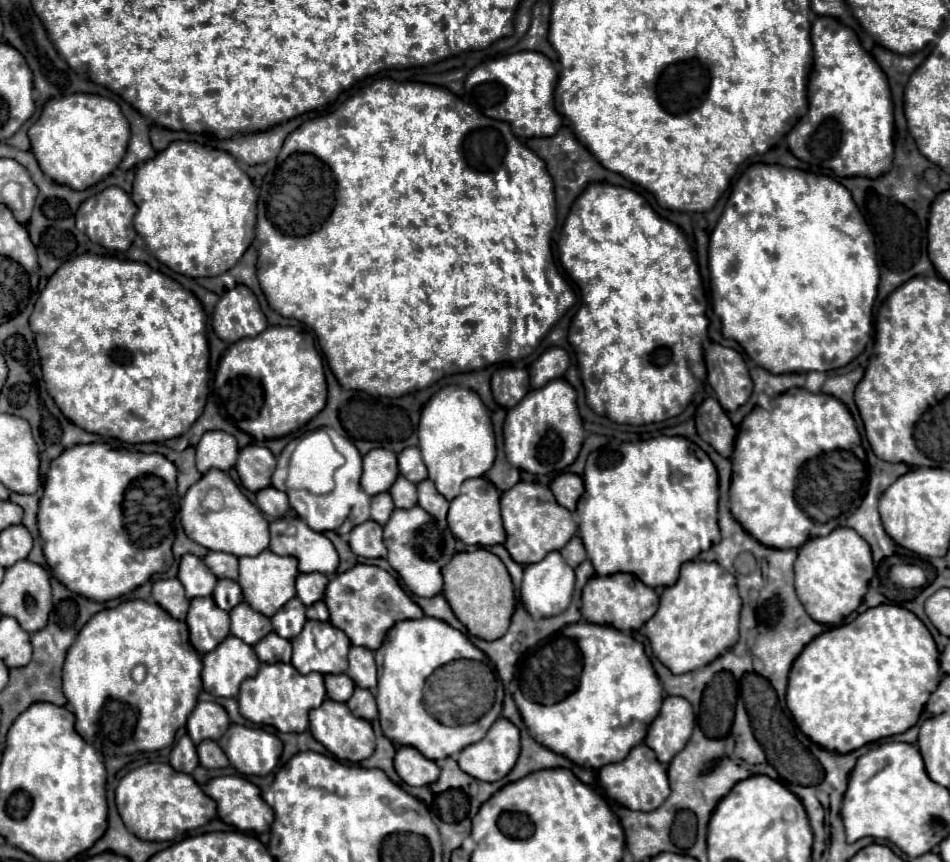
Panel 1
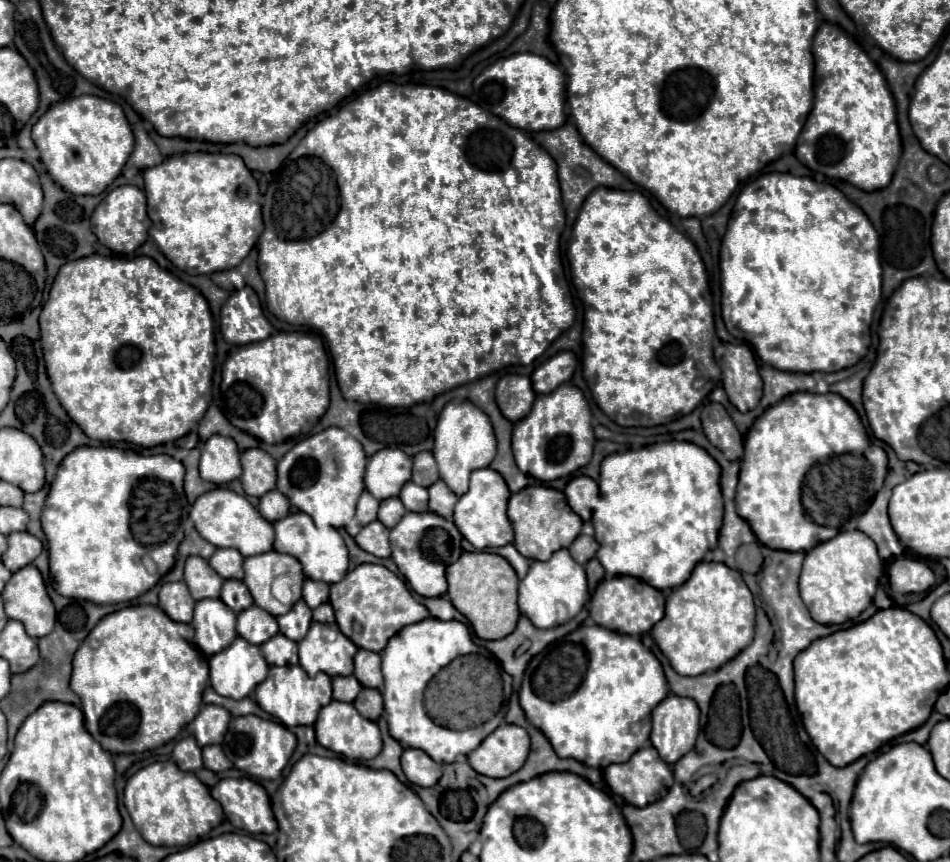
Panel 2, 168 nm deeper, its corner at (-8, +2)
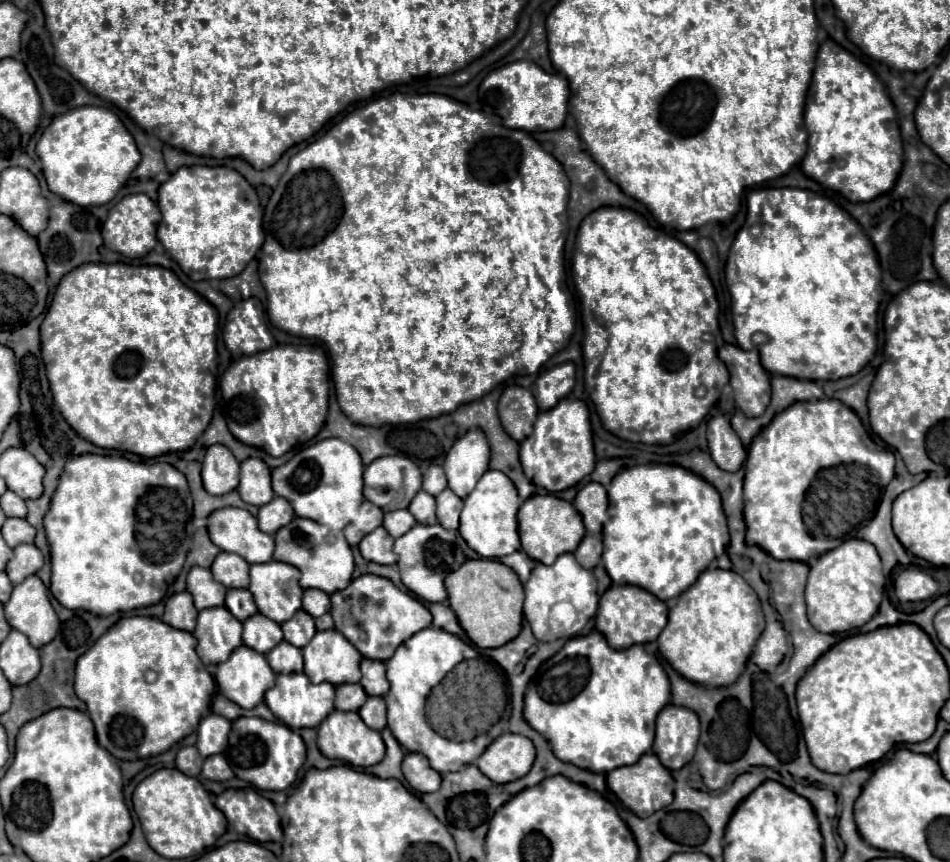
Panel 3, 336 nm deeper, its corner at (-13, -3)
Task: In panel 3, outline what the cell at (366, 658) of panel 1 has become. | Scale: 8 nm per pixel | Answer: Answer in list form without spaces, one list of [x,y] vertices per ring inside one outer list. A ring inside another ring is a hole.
[[[363,659],[361,661],[361,685],[367,695],[385,695],[389,689],[389,681],[385,677],[385,663],[383,661],[373,661],[373,659]]]

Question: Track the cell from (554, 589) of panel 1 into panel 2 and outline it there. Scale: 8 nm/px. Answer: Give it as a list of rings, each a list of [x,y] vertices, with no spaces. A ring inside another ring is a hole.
[[[558,550],[546,562],[534,560],[524,580],[520,580],[518,606],[520,614],[528,616],[536,628],[552,628],[556,624],[556,604],[562,602],[568,608],[568,618],[574,618],[590,600],[584,566],[578,564],[568,550]]]

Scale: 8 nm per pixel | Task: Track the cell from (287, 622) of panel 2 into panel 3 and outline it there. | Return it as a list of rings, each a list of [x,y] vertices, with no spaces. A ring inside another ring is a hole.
[[[299,609],[289,621],[285,621],[281,625],[281,629],[285,633],[285,639],[291,645],[299,647],[299,649],[305,647],[311,641],[311,637],[315,635],[315,631],[317,631],[313,617],[307,611],[303,611],[303,609]]]

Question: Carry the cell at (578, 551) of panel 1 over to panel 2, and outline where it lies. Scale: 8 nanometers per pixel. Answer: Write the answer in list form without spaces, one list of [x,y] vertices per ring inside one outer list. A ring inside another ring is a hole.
[[[580,534],[568,550],[574,556],[574,560],[578,560],[580,564],[586,564],[590,558],[594,558],[594,554],[598,550],[598,542],[594,540],[594,536]]]

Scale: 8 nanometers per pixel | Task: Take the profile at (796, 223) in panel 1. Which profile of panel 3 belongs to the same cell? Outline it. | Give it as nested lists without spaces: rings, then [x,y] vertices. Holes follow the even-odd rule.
[[[797,187],[751,191],[745,223],[729,249],[725,281],[731,293],[735,339],[741,349],[751,351],[751,335],[765,333],[769,341],[757,349],[769,373],[827,381],[855,375],[873,359],[877,309],[883,299],[877,251],[859,223],[831,199]]]

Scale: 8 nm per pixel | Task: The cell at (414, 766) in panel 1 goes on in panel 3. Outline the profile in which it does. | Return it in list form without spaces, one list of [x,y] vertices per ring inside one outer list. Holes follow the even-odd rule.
[[[407,753],[403,759],[403,775],[417,793],[433,793],[441,785],[441,775],[431,769],[427,757],[419,753]]]

